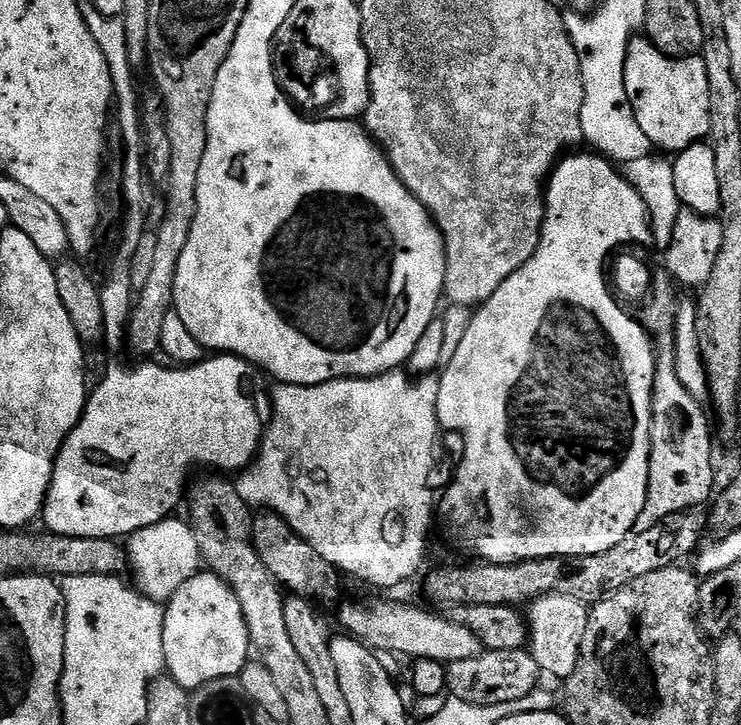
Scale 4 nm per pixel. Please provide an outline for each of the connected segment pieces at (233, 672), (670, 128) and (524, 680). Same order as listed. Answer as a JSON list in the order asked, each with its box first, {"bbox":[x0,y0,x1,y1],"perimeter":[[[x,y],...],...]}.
[{"bbox":[164,570,250,690],"perimeter":[[[207,570],[197,571],[164,608],[164,666],[178,686],[195,690],[227,676],[239,677],[250,660],[248,627],[238,598],[222,578]]]},{"bbox":[624,34,710,154],"perimeter":[[[637,34],[628,44],[624,85],[634,118],[638,118],[638,126],[650,138],[653,149],[679,154],[691,144],[708,140],[710,82],[706,82],[706,66],[699,55],[667,56],[653,46],[647,35]]]},{"bbox":[446,648,542,706],"perimeter":[[[519,648],[518,650],[498,650],[497,652],[483,651],[478,658],[466,658],[466,662],[454,662],[446,668],[446,688],[455,699],[468,702],[474,706],[498,706],[506,702],[518,702],[522,698],[531,696],[537,691],[536,684],[542,679],[538,662],[533,658],[531,651]]]}]

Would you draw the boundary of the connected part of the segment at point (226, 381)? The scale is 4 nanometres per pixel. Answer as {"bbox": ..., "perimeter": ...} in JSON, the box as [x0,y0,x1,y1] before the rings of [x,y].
{"bbox":[42,354,262,540],"perimeter":[[[212,354],[201,360],[199,364],[187,366],[163,368],[160,364],[152,363],[156,362],[140,362],[137,368],[127,368],[124,364],[116,364],[105,374],[104,381],[97,388],[95,385],[91,389],[88,403],[84,405],[84,415],[76,423],[76,429],[64,441],[64,447],[61,448],[60,455],[56,458],[56,468],[52,471],[52,484],[44,498],[42,521],[44,520],[45,526],[48,527],[45,529],[51,535],[69,536],[70,538],[106,538],[107,540],[127,538],[133,532],[142,530],[146,526],[154,526],[158,522],[169,519],[175,513],[172,511],[179,506],[180,500],[182,504],[182,497],[185,495],[186,485],[189,483],[188,475],[191,474],[195,464],[204,468],[200,470],[236,474],[255,461],[260,450],[262,424],[260,428],[260,412],[256,409],[255,402],[248,397],[247,390],[244,389],[244,379],[247,378],[248,371],[250,371],[248,361],[240,359],[239,356]]]}

